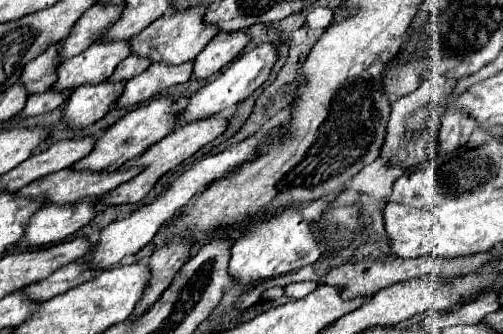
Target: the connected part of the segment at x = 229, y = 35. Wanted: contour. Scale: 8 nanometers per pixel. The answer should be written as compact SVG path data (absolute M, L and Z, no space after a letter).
M222 32L216 34L206 48L192 60L194 64L194 72L192 78L196 80L204 80L214 76L216 72L220 72L226 64L230 64L240 50L248 44L250 36L246 32Z

